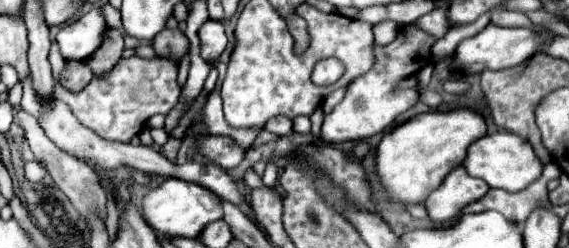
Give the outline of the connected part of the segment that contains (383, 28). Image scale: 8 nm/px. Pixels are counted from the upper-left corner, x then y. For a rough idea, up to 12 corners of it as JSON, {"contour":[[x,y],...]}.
{"contour":[[394,21],[374,25],[374,41],[390,43],[400,25]]}

